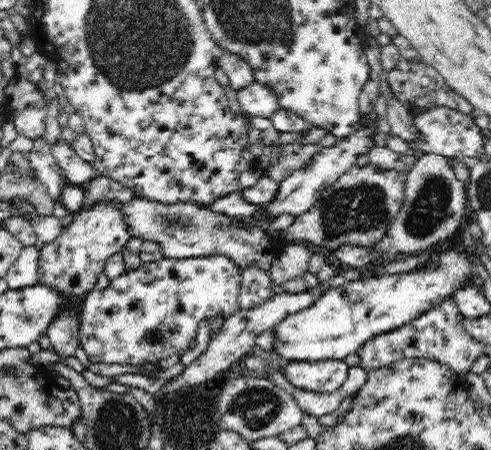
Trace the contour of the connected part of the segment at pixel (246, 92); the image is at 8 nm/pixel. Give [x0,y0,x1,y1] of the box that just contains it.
[236,83,280,118]

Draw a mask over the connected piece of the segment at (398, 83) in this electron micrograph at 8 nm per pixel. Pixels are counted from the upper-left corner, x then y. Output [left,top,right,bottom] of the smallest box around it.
[383,59,475,116]

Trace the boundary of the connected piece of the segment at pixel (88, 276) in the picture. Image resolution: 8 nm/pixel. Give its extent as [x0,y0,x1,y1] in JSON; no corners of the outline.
[38,200,130,302]

